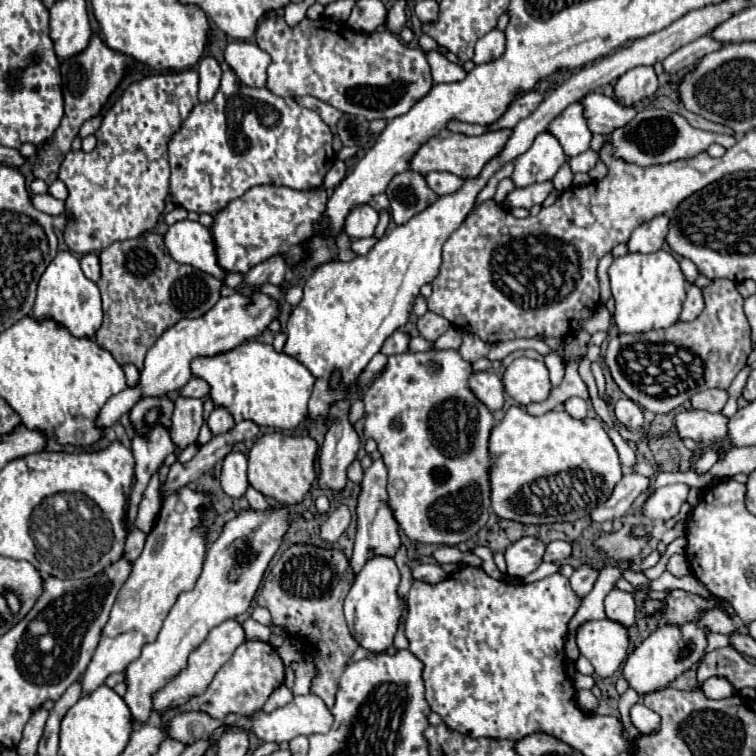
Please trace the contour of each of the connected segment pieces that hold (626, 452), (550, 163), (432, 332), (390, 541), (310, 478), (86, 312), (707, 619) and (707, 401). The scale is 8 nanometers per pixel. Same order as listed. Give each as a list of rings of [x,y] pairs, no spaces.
[[[608,428],[607,433],[618,451],[622,464],[623,475],[629,474],[629,472],[632,470],[632,467],[636,464],[635,452],[616,430]]]
[[[541,132],[533,146],[521,154],[515,160],[515,170],[513,170],[513,184],[515,188],[527,188],[535,182],[545,182],[547,178],[553,178],[555,172],[563,166],[565,154],[559,142],[551,138],[551,134]]]
[[[427,312],[423,318],[419,318],[419,332],[427,340],[437,340],[441,334],[447,332],[449,326],[451,324],[449,324],[447,318],[443,318],[439,314],[433,314],[433,312]]]
[[[375,460],[363,472],[361,492],[357,496],[357,536],[355,536],[353,556],[349,560],[351,570],[357,574],[363,568],[363,562],[367,562],[367,558],[371,558],[371,550],[375,550],[375,554],[395,556],[395,550],[399,548],[399,544],[401,544],[399,524],[393,516],[393,510],[389,506],[389,496],[387,496],[387,468],[385,468],[383,460]]]
[[[265,434],[261,436],[249,452],[249,484],[263,496],[277,500],[279,504],[295,506],[305,500],[311,484],[317,480],[315,462],[319,456],[319,444],[313,438],[285,436],[285,434]]]
[[[59,252],[43,272],[37,288],[33,316],[39,322],[53,320],[55,324],[67,328],[75,338],[95,338],[97,330],[101,328],[103,312],[101,312],[99,288],[93,280],[85,278],[85,274],[79,268],[77,256],[73,256],[71,252]]]
[[[709,610],[707,614],[703,614],[703,618],[699,620],[699,626],[711,630],[711,632],[721,632],[721,634],[727,634],[727,632],[735,632],[735,624],[729,616],[725,616],[721,610]]]
[[[709,388],[709,390],[697,392],[691,398],[693,408],[709,410],[709,412],[721,412],[721,408],[725,406],[725,402],[727,402],[727,392],[725,390],[719,390],[719,388]]]

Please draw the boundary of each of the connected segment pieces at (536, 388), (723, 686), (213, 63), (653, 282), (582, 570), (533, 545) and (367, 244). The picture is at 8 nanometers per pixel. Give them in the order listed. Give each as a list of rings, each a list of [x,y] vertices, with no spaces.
[[[525,356],[511,362],[511,366],[503,374],[503,384],[505,392],[523,406],[547,400],[553,388],[547,366],[541,360]]]
[[[709,678],[701,690],[707,694],[707,698],[713,698],[713,700],[719,700],[719,698],[729,698],[731,694],[735,694],[733,686],[725,680],[725,678]]]
[[[205,54],[205,58],[199,62],[199,100],[207,102],[215,96],[219,82],[221,82],[221,68],[217,60],[211,54]]]
[[[659,250],[653,254],[625,254],[613,260],[609,266],[611,292],[615,298],[613,320],[623,334],[649,332],[657,328],[669,328],[679,320],[681,306],[685,302],[685,276],[681,274],[679,262],[667,252]]]
[[[589,564],[575,568],[573,576],[569,578],[573,592],[575,592],[579,598],[587,596],[587,594],[593,590],[593,584],[595,584],[597,576],[599,576],[599,572],[597,572],[597,570],[593,570]]]
[[[523,536],[521,540],[513,542],[505,550],[505,562],[507,562],[507,574],[511,578],[523,578],[537,570],[543,558],[545,544],[537,536]]]
[[[371,236],[371,238],[363,238],[363,240],[353,240],[353,250],[355,250],[355,254],[367,254],[375,244],[379,242],[379,238],[377,236]]]

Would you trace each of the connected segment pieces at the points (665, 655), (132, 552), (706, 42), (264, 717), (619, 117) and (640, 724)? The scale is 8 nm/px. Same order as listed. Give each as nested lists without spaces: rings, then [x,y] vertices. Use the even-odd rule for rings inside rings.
[[[687,624],[681,628],[673,628],[673,626],[659,626],[649,638],[645,638],[625,660],[623,670],[621,670],[621,678],[627,680],[629,688],[633,688],[639,696],[645,696],[649,692],[661,690],[665,688],[671,680],[675,680],[677,676],[681,676],[685,670],[689,670],[691,666],[695,666],[695,662],[703,656],[703,650],[707,646],[707,630],[695,626],[695,624]]]
[[[131,528],[129,536],[127,536],[127,544],[125,544],[125,560],[129,564],[135,564],[135,560],[139,558],[139,554],[143,552],[143,546],[145,546],[145,538],[147,534],[141,532],[139,528]]]
[[[701,36],[691,44],[681,46],[679,50],[675,50],[673,54],[669,54],[661,64],[665,72],[679,72],[683,68],[693,66],[699,58],[703,58],[703,54],[709,54],[713,50],[719,50],[721,46],[715,46],[715,42],[711,42],[711,38]]]
[[[305,694],[305,696],[295,696],[287,706],[283,708],[277,708],[273,710],[271,714],[265,714],[265,712],[253,712],[251,714],[251,728],[253,732],[263,740],[263,742],[289,742],[293,740],[295,736],[311,736],[313,732],[327,732],[333,724],[333,714],[331,710],[325,706],[325,702],[315,696],[315,694]]]
[[[591,92],[579,100],[583,106],[583,116],[587,120],[587,128],[597,134],[609,134],[613,128],[625,126],[633,116],[633,108],[619,106],[613,98],[607,98],[603,94]]]
[[[635,704],[629,712],[631,724],[641,732],[641,734],[651,734],[651,730],[659,728],[659,714],[649,710],[643,704]]]

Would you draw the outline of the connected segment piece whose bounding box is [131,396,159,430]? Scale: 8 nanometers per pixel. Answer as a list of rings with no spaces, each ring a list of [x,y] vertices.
[[[149,396],[139,398],[139,402],[137,402],[137,404],[133,406],[133,410],[131,410],[131,422],[135,424],[135,430],[141,430],[141,428],[143,428],[143,416],[145,416],[145,412],[147,412],[151,406],[155,406],[155,404],[159,404],[157,398],[155,398],[155,400],[149,398]]]

